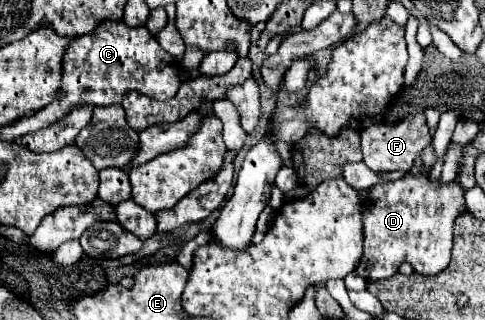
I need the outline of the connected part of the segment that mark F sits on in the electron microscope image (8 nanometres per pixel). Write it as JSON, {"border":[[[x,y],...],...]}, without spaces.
{"border":[[[423,113],[407,115],[407,117],[399,119],[399,121],[395,121],[393,125],[387,125],[385,121],[381,121],[381,123],[371,125],[371,127],[361,131],[363,161],[375,173],[411,171],[413,161],[421,155],[421,151],[429,145],[429,141],[431,141],[431,133],[429,133],[429,127],[425,123],[425,115]]]}

